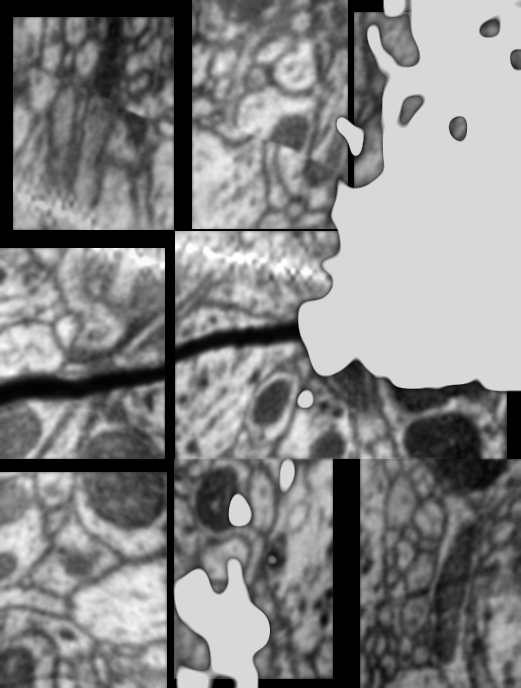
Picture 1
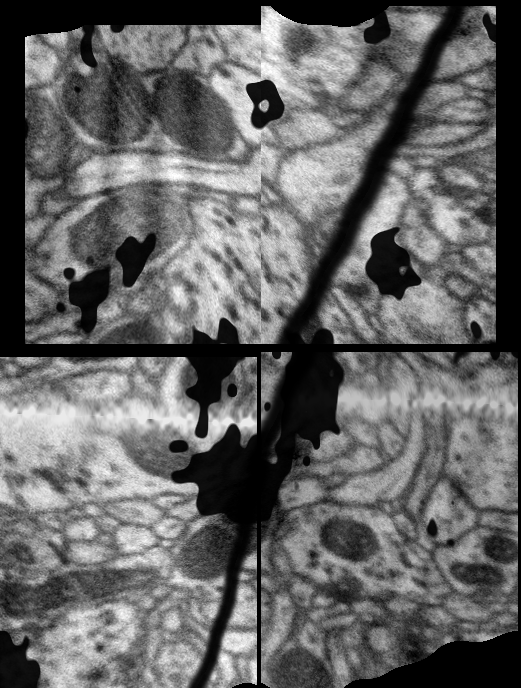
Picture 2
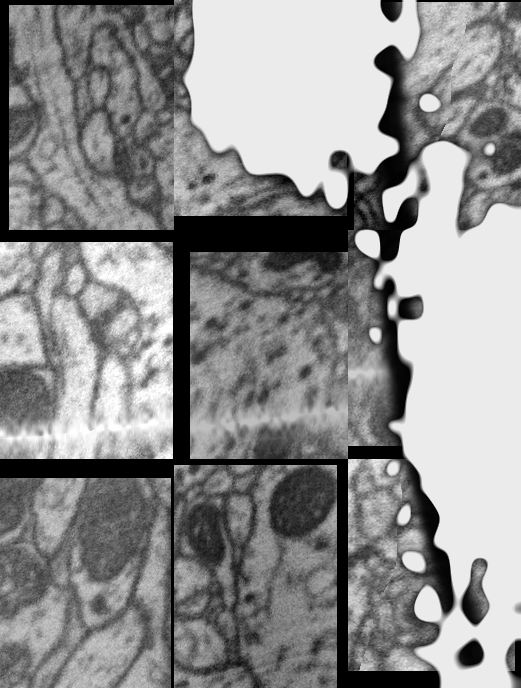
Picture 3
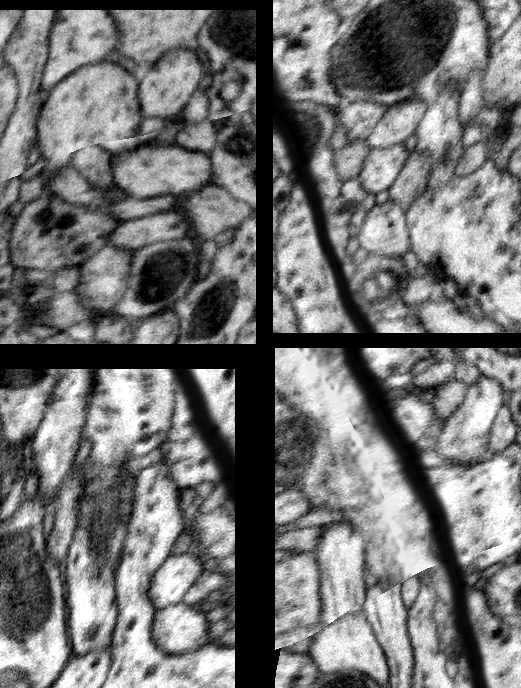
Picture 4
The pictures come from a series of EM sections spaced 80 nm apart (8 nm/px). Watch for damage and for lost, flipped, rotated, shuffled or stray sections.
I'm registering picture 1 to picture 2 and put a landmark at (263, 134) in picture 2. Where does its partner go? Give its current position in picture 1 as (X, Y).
(78, 319)

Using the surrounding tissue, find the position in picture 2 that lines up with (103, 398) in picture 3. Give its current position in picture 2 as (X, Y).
(236, 201)

